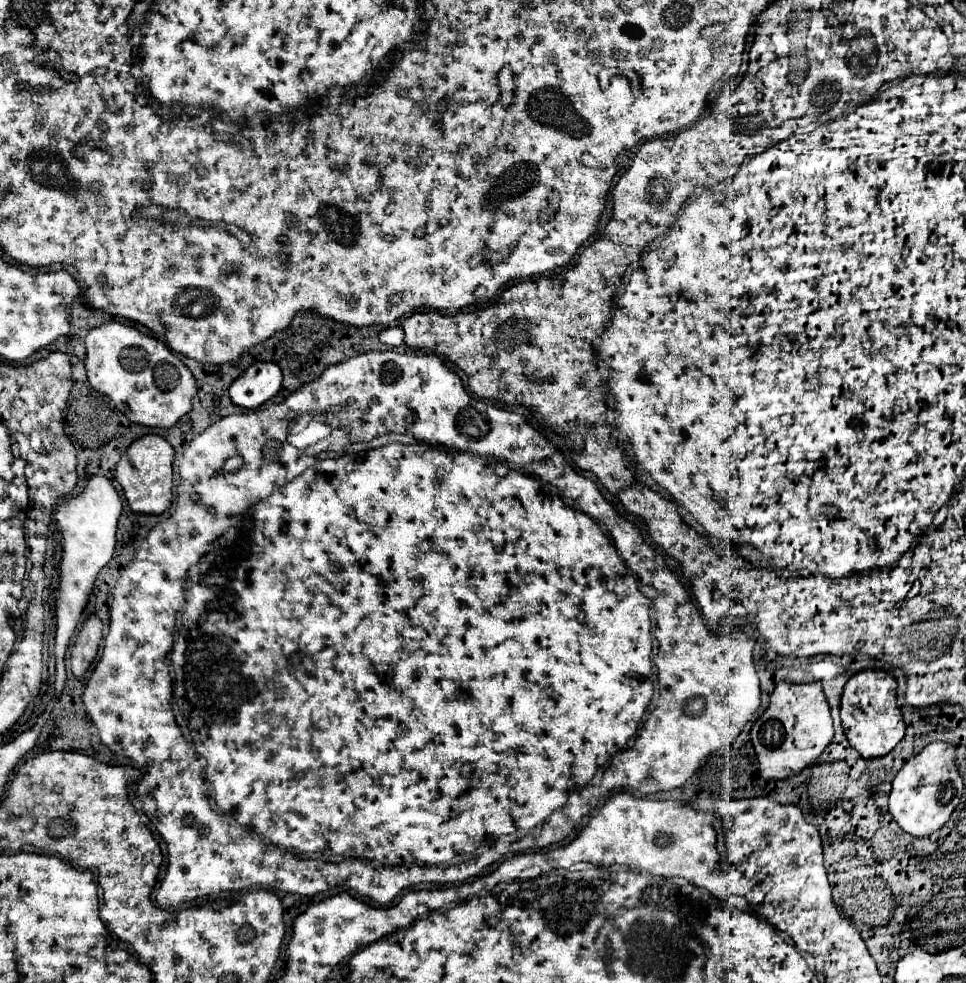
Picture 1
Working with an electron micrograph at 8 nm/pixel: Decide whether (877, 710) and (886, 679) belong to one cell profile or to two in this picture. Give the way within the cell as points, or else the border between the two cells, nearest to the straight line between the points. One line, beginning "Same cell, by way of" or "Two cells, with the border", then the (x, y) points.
Same cell, by way of (881, 695)

